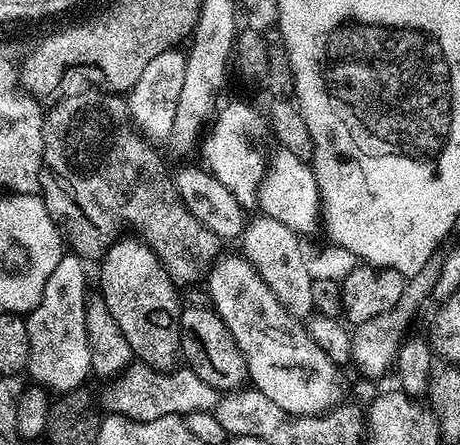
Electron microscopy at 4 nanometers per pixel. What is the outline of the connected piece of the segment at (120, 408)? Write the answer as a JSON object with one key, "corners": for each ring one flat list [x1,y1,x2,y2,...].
{"corners":[[138,361,132,362,119,382,114,410,133,421,157,421,157,417,184,416,198,411,214,412,221,398,220,392,215,391,213,385,205,385,197,373,186,369,154,371]]}

